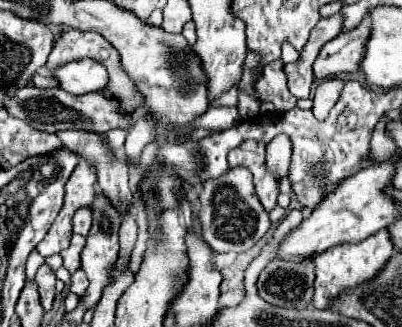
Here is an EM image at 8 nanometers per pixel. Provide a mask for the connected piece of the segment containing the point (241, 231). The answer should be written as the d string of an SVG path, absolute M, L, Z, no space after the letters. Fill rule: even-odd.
M246 166L228 168L220 178L204 182L198 222L202 228L202 240L214 252L246 252L270 230L270 218L254 192L252 174Z

